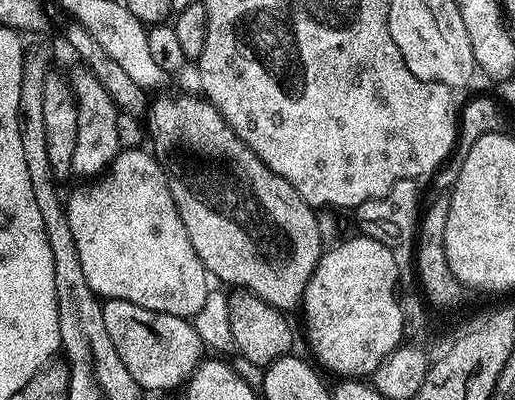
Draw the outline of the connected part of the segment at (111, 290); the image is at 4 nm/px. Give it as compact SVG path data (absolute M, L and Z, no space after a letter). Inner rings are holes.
M142 147L122 149L109 169L82 183L70 198L65 198L64 208L72 239L76 241L76 255L80 257L80 267L84 267L88 287L99 298L124 299L148 311L193 319L207 306L208 271L200 263L188 231L184 231L163 166L153 152L144 150Z

